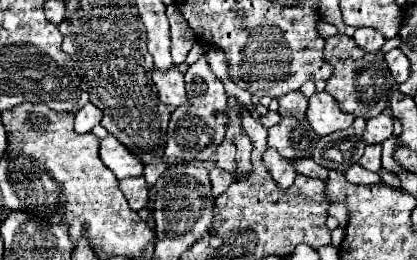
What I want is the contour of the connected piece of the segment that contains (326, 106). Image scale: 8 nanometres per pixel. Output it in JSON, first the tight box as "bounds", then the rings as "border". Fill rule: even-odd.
{"bounds":[307,91,355,137],"border":[[[323,91],[323,93],[313,93],[309,97],[307,121],[313,127],[313,131],[319,137],[323,137],[323,135],[347,129],[355,121],[355,115],[341,111],[339,103],[329,93]]]}

